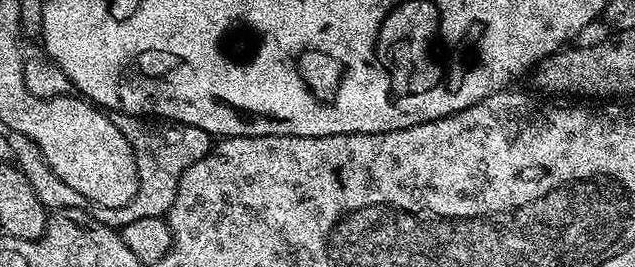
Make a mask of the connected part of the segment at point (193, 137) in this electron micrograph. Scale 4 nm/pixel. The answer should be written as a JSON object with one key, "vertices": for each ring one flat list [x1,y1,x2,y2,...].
{"vertices":[[118,112,112,113,110,117,113,124,119,126,121,132,130,137,132,152,135,153,135,163,137,164,139,187,128,206,105,208,96,202,90,203,90,217,96,218,98,222,106,226,122,228,133,224,133,220,145,220,166,215,177,196,177,188,183,173,193,164,197,164,197,160,201,160,205,155,211,153,212,135,205,133,201,128,186,126,180,122,144,120,134,114]]}

